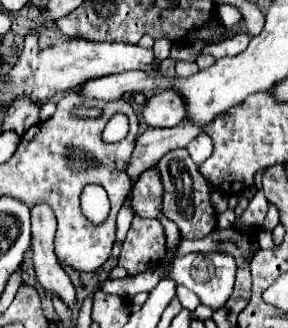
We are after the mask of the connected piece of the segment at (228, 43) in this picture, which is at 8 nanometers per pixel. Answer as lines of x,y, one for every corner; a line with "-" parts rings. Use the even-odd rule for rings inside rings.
237,33
221,43
215,43
211,47
205,47
203,53
211,53
215,59
221,59
221,57
227,57
227,55
237,55
241,51
247,49
247,43
249,43
249,37
247,33

